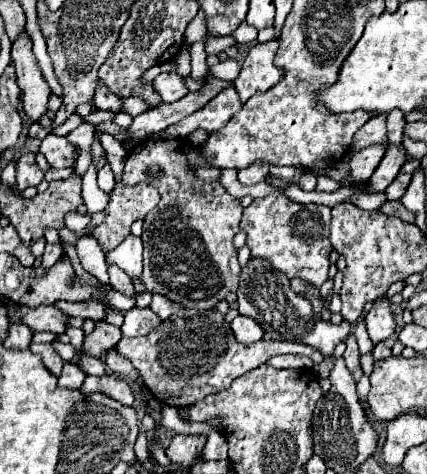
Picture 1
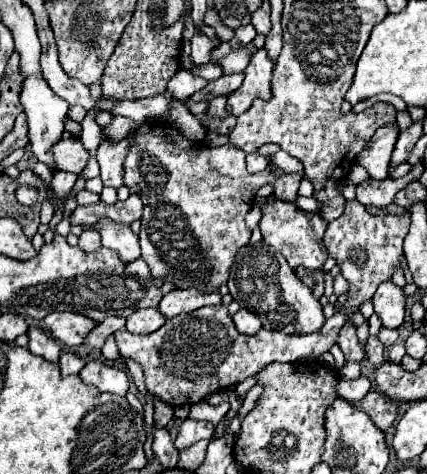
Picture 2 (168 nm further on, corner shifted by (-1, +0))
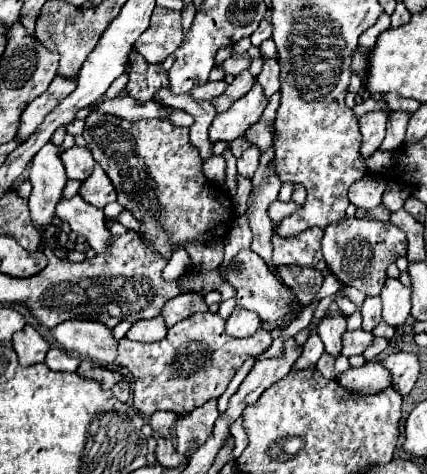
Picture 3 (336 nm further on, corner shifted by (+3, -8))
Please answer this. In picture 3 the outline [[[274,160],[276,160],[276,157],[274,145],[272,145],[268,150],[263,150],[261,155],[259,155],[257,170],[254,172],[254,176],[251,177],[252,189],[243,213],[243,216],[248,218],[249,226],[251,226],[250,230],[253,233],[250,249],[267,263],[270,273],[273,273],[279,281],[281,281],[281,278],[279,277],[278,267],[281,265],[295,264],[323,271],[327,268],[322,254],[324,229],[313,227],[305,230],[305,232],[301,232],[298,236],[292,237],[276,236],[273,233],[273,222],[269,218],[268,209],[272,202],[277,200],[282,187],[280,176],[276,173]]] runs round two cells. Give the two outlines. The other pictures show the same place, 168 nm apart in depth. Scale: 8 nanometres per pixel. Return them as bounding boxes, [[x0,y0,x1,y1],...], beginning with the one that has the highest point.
[[243,145,282,281],[272,227,327,271]]

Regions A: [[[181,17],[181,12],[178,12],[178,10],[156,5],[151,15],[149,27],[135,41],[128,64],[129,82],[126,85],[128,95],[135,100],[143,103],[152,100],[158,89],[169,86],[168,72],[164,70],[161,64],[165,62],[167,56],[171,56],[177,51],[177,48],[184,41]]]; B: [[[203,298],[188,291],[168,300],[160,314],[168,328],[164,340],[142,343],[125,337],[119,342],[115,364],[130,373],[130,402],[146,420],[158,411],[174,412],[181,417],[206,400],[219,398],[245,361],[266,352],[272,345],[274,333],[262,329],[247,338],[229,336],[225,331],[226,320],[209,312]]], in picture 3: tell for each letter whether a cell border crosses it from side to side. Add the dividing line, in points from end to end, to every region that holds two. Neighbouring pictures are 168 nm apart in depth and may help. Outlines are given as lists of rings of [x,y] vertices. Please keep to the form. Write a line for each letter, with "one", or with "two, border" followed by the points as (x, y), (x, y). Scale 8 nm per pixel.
A: two, border (133, 49), (147, 61), (160, 65)
B: two, border (207, 311), (192, 313), (177, 321), (168, 329)

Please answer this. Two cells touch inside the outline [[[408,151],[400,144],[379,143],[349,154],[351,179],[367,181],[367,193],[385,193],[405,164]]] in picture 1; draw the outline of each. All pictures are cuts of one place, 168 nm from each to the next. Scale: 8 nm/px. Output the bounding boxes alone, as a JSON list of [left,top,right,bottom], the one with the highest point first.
[[349,143,388,181],[367,144,408,193]]

